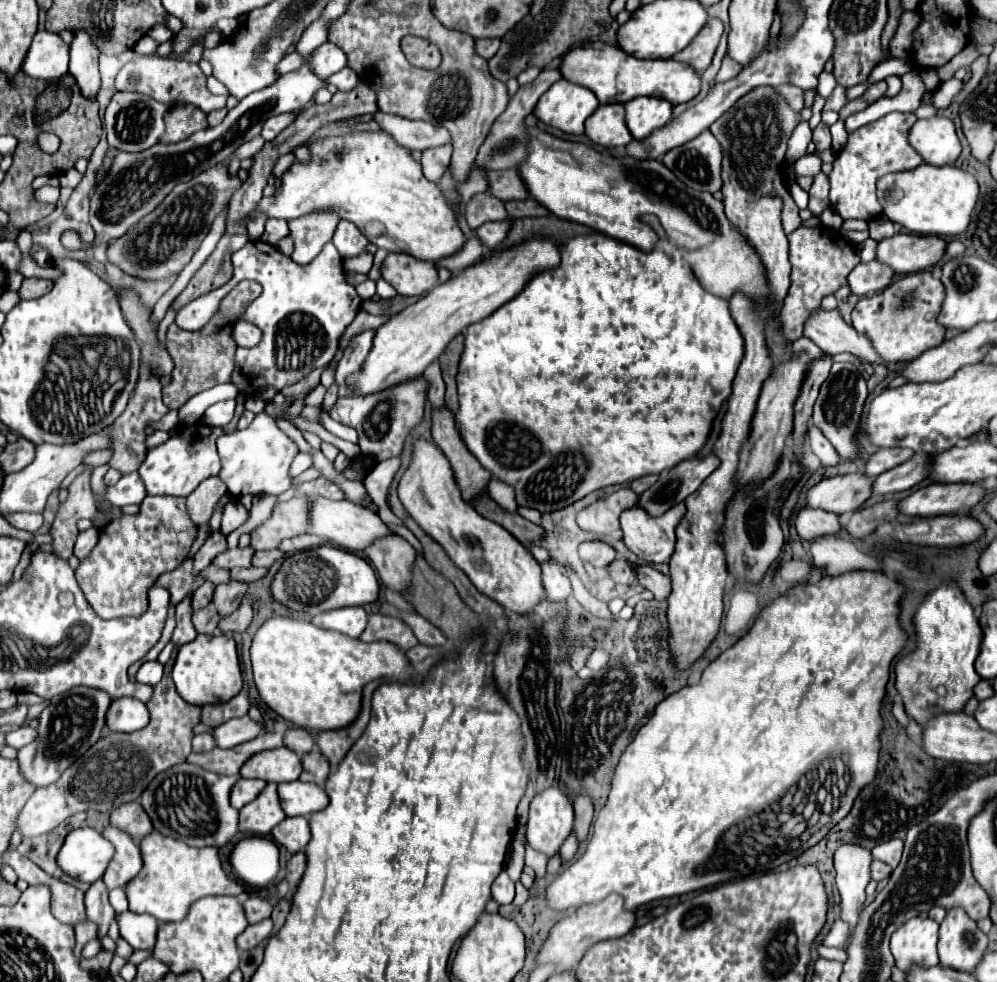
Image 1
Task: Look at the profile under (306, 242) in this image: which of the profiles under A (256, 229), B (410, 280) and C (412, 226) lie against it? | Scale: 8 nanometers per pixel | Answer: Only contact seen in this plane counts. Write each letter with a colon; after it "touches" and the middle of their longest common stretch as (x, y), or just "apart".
A: apart
B: apart
C: touches (318, 210)

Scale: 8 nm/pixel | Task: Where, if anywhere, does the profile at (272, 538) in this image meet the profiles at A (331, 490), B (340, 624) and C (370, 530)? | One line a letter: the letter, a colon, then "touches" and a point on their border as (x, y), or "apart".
A: touches (303, 494)
B: apart
C: touches (309, 510)

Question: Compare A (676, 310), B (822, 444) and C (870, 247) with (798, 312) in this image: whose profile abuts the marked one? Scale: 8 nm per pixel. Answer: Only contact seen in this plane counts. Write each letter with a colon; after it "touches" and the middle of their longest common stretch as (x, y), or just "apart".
A: apart
B: apart
C: touches (858, 253)

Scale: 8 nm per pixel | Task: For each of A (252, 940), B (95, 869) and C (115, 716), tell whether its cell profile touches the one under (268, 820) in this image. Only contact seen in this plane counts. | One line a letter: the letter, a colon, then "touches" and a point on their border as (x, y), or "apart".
A: apart
B: apart
C: apart

